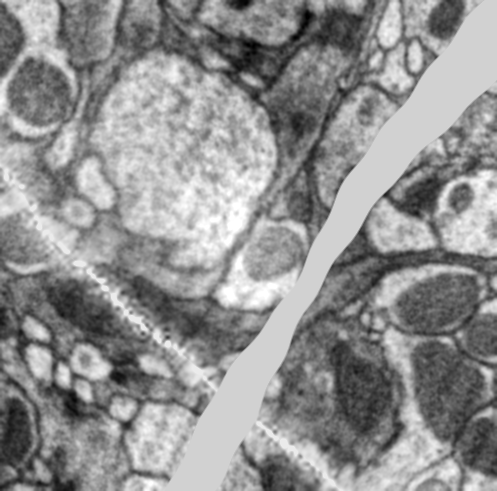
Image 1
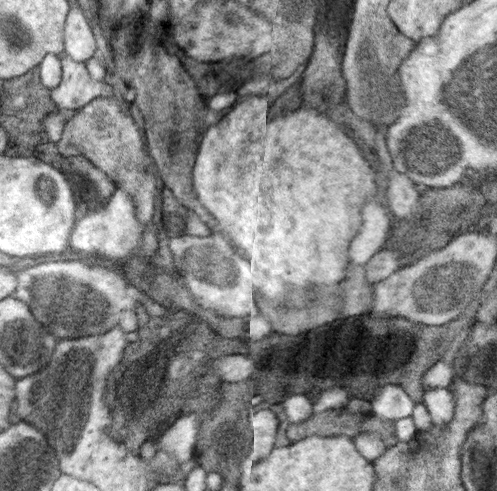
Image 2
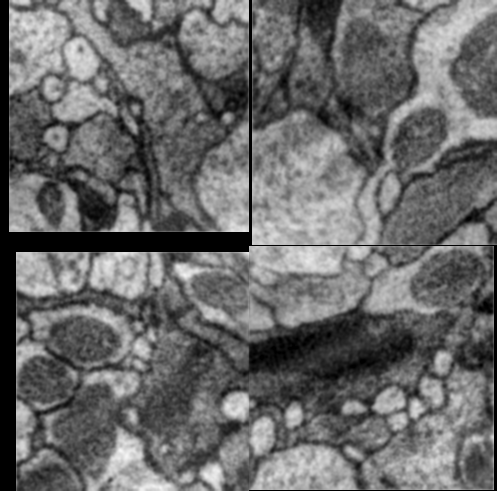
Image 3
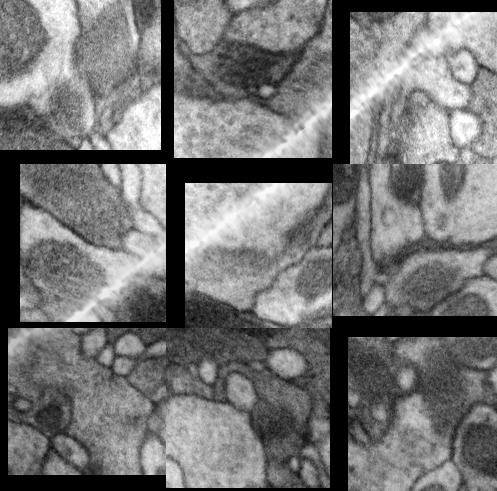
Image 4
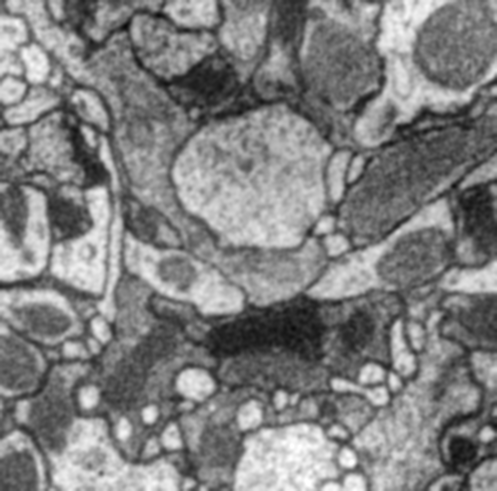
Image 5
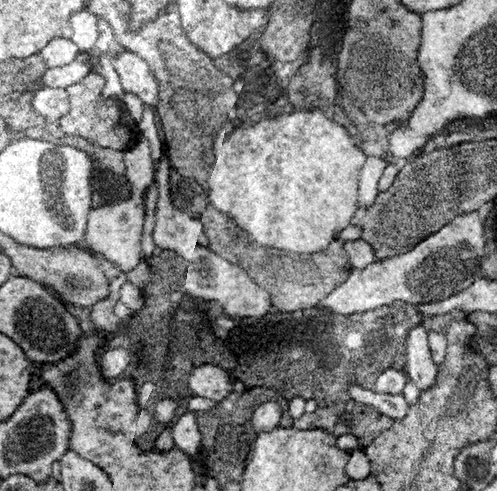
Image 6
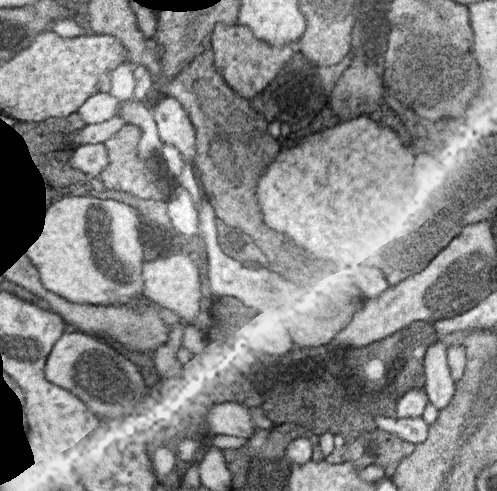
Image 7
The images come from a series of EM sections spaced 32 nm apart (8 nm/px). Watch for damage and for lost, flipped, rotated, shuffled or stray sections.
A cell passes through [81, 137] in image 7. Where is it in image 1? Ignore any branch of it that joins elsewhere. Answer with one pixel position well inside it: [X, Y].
[395, 77]

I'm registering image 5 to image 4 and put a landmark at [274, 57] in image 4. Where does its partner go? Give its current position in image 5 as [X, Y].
[183, 81]

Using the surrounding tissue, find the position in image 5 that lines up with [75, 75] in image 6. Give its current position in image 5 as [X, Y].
[31, 112]

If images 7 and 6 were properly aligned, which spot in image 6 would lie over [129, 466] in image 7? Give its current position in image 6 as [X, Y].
[115, 398]

